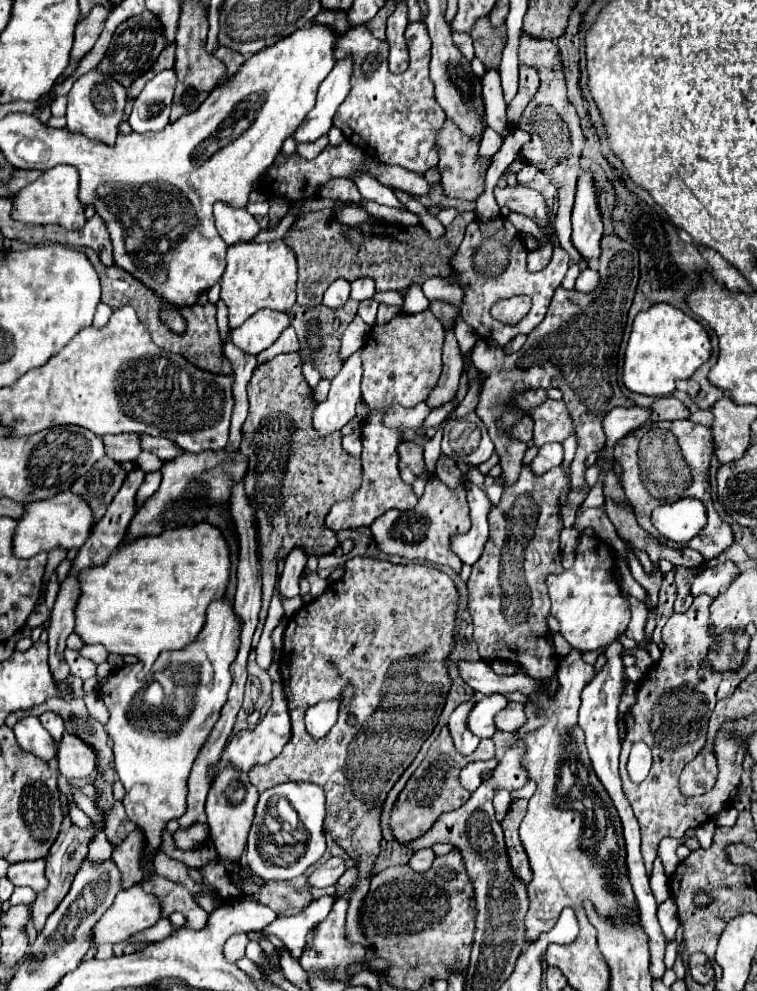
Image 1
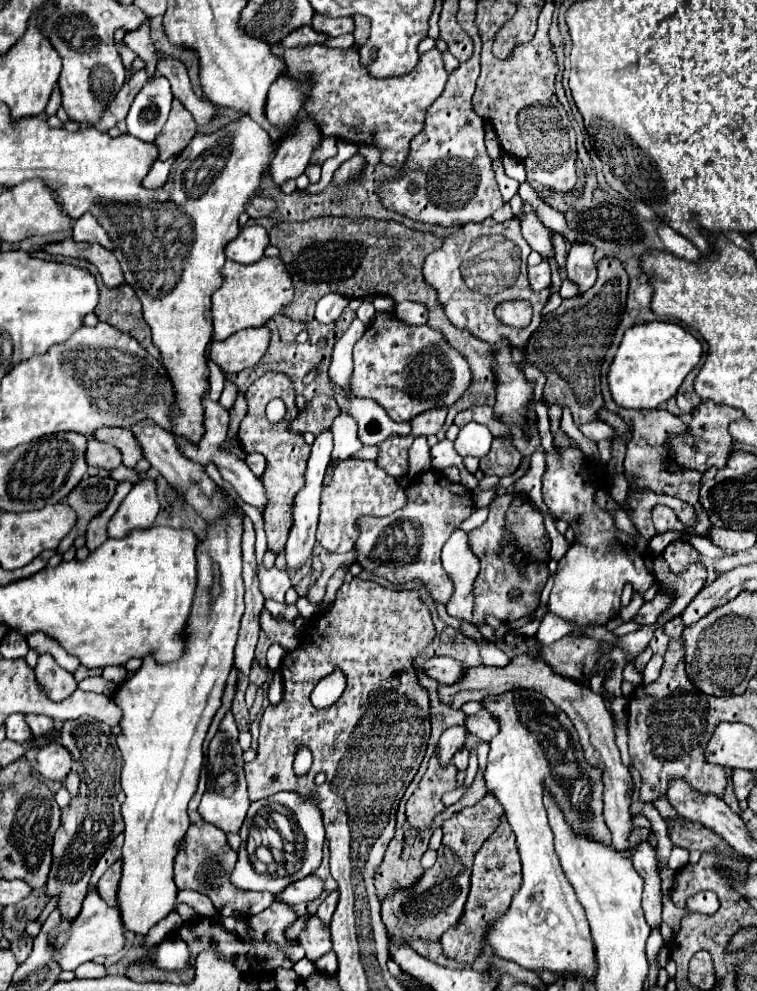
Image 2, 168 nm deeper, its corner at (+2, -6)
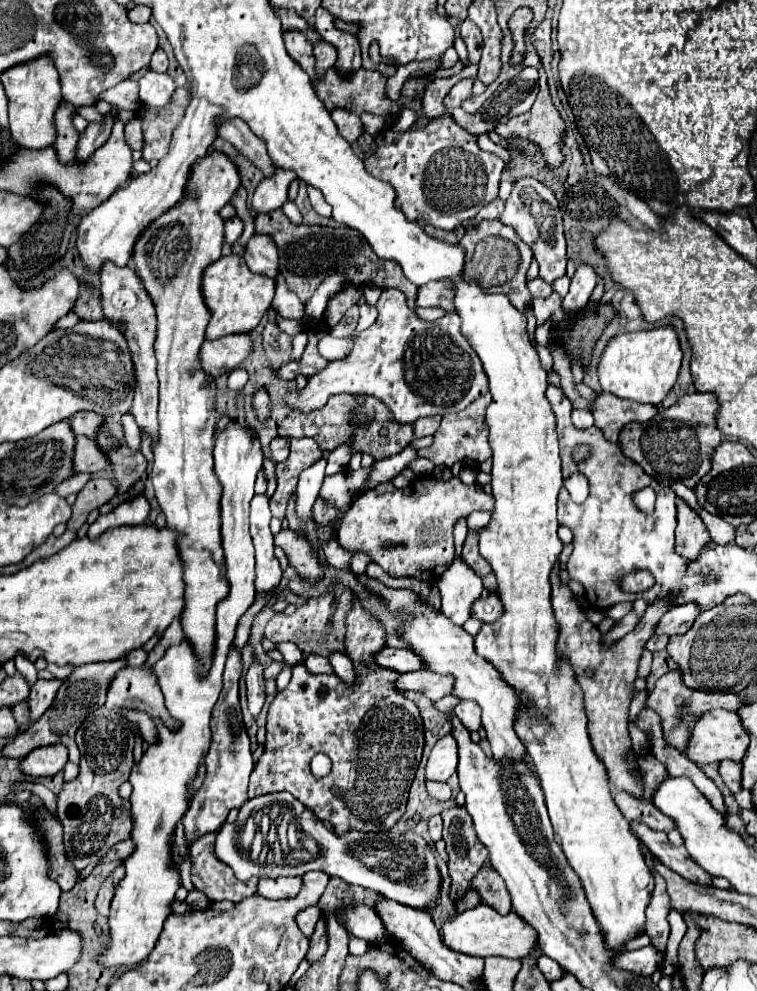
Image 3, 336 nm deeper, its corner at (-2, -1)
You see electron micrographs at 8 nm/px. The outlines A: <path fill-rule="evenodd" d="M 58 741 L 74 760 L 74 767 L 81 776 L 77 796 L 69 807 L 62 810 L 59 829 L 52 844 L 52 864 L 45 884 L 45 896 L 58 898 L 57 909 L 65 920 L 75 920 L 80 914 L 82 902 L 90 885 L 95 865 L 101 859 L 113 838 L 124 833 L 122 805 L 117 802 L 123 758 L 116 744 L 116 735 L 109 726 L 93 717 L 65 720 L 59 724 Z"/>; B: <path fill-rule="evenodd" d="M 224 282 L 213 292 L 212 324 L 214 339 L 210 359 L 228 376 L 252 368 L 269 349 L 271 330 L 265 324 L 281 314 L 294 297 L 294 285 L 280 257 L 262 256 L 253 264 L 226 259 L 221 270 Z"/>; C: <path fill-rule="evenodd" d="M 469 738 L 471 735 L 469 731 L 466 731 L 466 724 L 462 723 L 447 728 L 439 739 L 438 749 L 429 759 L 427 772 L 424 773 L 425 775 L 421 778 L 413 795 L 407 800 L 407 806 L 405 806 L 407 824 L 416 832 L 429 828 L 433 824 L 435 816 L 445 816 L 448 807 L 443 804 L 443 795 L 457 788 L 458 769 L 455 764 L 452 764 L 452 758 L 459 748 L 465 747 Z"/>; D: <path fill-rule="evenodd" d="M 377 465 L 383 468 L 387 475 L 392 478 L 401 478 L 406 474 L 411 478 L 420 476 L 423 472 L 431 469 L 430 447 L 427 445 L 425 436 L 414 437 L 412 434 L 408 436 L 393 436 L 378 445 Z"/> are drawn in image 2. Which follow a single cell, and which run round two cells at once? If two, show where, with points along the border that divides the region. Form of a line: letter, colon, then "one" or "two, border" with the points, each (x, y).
A: one
B: two, border (264, 325), (240, 329), (223, 339), (214, 341)
C: two, border (437, 750), (437, 760), (442, 766), (451, 762)
D: two, border (414, 437), (407, 453), (408, 474)

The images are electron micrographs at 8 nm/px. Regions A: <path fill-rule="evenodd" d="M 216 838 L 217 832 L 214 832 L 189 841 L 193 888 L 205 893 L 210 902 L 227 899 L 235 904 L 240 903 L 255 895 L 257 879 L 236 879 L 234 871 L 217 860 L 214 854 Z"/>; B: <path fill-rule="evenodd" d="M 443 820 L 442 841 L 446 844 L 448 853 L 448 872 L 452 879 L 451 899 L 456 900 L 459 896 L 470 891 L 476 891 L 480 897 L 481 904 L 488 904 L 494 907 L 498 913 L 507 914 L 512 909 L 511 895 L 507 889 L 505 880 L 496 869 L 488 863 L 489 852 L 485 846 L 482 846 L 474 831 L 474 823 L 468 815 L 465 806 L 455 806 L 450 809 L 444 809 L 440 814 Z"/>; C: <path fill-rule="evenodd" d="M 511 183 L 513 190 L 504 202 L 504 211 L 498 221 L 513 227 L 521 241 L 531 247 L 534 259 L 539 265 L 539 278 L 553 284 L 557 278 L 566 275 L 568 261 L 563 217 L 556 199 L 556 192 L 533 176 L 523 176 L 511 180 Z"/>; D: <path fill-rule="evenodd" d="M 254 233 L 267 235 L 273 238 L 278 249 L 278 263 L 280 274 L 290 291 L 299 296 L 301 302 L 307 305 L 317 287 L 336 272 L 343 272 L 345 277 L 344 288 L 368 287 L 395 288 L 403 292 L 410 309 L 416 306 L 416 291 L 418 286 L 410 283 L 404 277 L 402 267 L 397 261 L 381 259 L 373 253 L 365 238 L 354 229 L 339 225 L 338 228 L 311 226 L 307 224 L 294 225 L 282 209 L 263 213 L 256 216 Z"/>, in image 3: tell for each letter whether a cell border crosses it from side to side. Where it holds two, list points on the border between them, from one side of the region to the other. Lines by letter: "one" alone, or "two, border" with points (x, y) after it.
A: one
B: two, border (487, 862), (475, 873), (465, 890), (466, 892)
C: one
D: one

